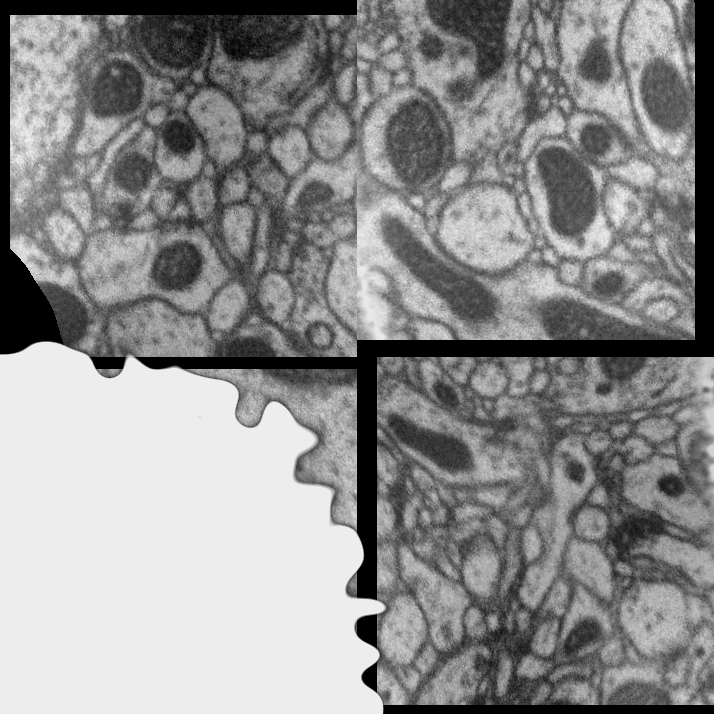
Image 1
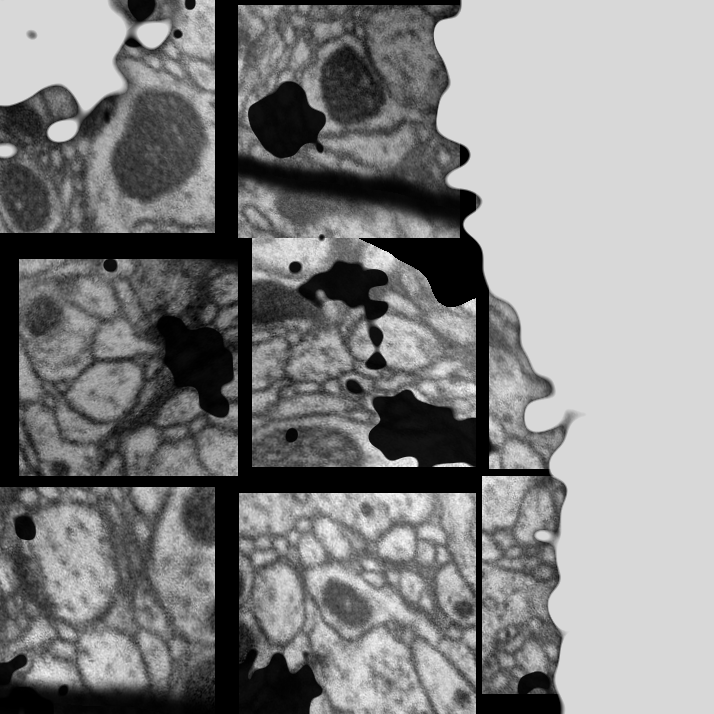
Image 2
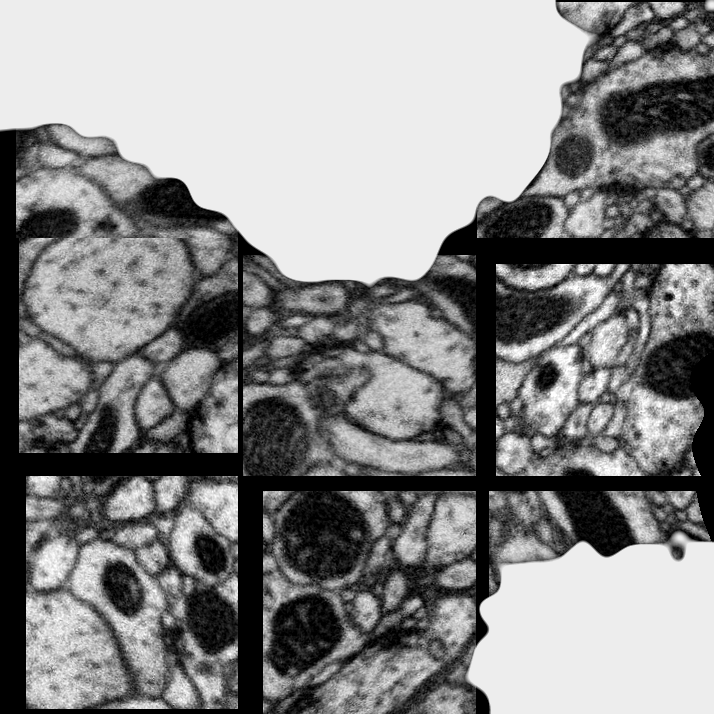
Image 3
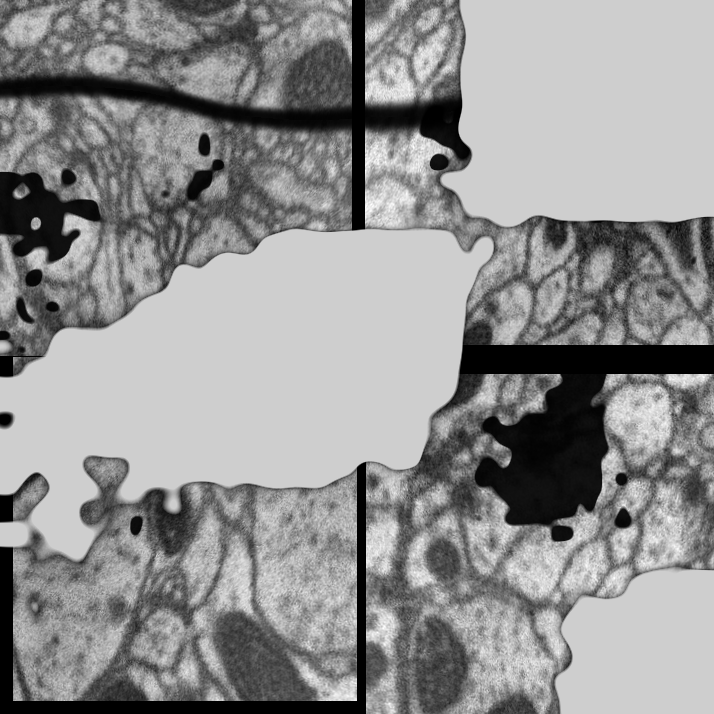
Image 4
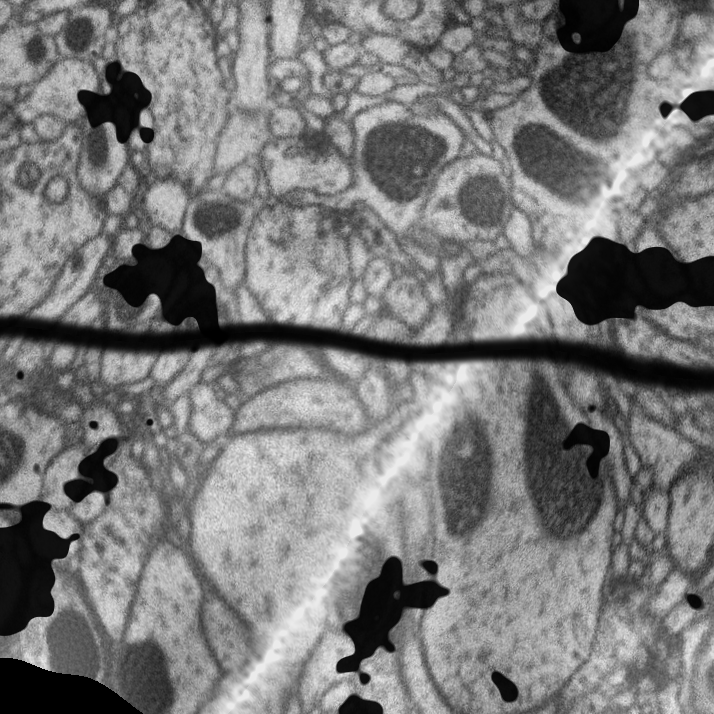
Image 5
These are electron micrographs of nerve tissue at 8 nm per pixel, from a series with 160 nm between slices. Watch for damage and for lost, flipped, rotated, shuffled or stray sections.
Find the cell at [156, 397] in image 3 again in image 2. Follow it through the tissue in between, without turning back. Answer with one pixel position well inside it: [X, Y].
[113, 342]

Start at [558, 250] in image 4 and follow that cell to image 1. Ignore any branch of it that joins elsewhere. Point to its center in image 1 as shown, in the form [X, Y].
[442, 603]

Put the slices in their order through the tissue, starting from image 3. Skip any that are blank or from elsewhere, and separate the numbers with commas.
3, 1, 5, 2, 4

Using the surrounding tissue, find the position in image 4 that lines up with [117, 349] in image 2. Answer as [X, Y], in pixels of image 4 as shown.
[675, 392]

